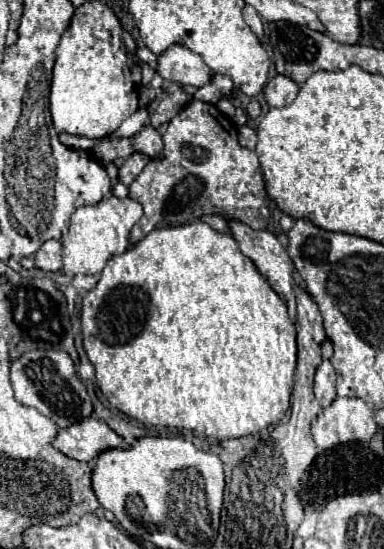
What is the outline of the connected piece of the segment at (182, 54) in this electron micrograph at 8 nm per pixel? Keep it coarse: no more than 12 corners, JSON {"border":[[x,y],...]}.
{"border":[[183,45],[161,53],[165,81],[203,87],[213,79],[201,57]]}

